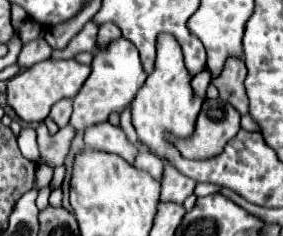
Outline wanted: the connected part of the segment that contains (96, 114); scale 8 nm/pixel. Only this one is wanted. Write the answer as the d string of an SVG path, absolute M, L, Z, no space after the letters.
M126 38L114 40L106 50L96 50L92 60L92 74L88 76L82 90L74 98L74 112L70 124L78 132L84 132L86 126L108 122L108 116L114 112L122 114L124 108L134 100L136 92L142 88L144 80L146 80L146 72L140 64L138 50Z

